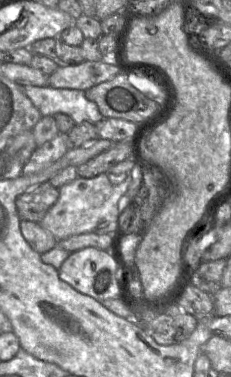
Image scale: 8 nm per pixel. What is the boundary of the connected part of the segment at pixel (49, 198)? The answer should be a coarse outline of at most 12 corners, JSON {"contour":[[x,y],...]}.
{"contour":[[41,183],[16,200],[21,219],[39,223],[59,198]]}

